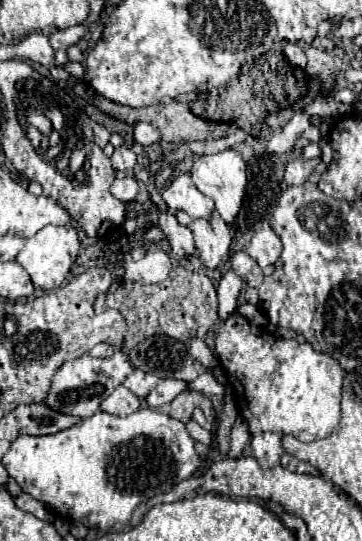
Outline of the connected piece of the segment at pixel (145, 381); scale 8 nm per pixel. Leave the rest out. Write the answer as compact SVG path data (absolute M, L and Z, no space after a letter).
M135 369L127 379L125 379L125 387L129 387L137 397L147 397L149 391L155 389L155 385L159 383L159 379L151 373L145 373L145 371L139 371Z

